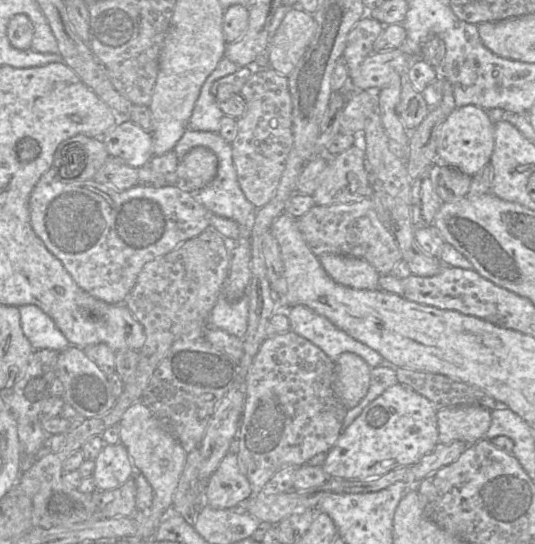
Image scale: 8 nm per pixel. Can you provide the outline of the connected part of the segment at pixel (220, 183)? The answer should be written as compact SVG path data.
M186 130L180 140L175 145L173 152L182 159L183 156L192 148L204 146L211 149L218 158L217 175L203 189L196 191L195 196L212 214L223 218L228 218L236 221L246 229L246 237L250 237L251 230L255 224L255 206L248 201L243 193L237 178L237 172L232 159L232 146L219 133Z

